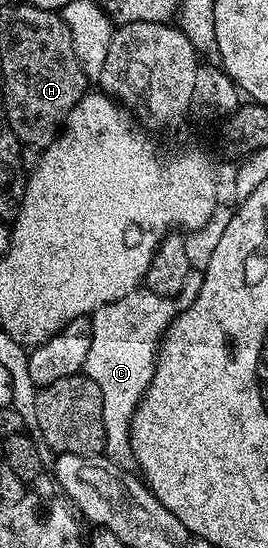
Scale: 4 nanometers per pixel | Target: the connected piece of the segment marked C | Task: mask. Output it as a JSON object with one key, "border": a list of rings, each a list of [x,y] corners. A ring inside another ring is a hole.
{"border":[[[189,271],[187,282],[183,282],[175,296],[160,296],[150,288],[138,286],[123,298],[92,313],[91,348],[87,350],[83,372],[103,394],[103,426],[109,424],[109,420],[121,420],[121,436],[117,436],[117,424],[113,424],[113,436],[105,436],[103,449],[104,455],[116,464],[125,466],[133,459],[131,446],[125,448],[125,428],[131,430],[131,418],[153,377],[161,337],[169,329],[169,323],[195,302],[204,277],[204,271]]]}

